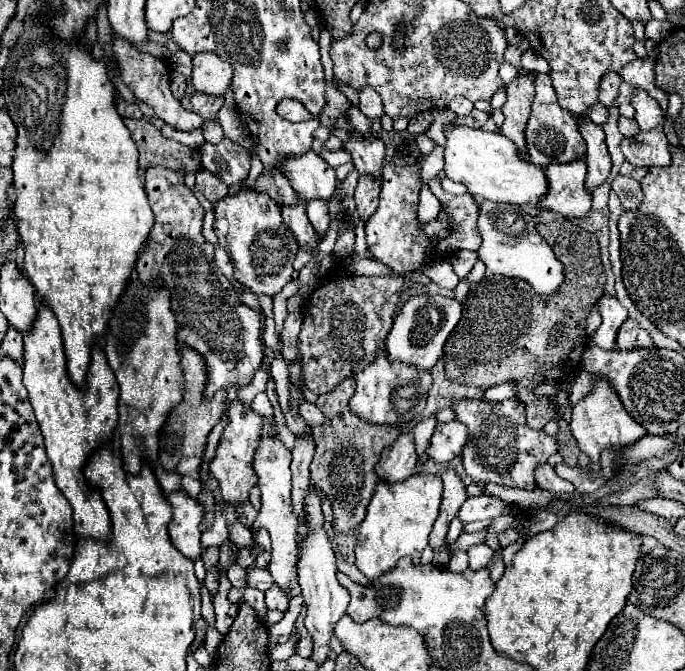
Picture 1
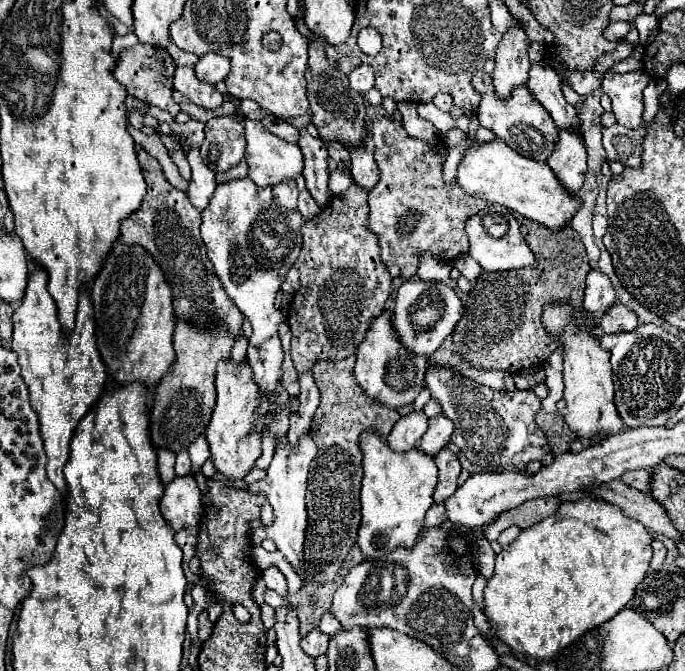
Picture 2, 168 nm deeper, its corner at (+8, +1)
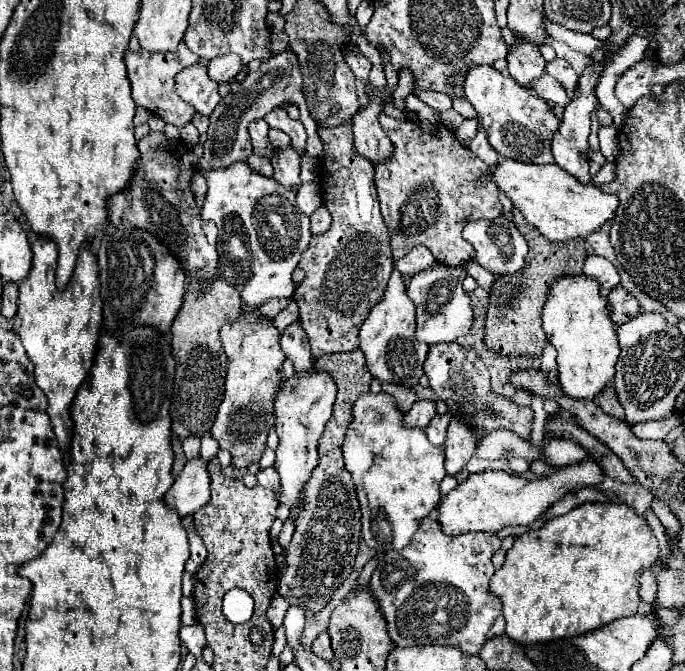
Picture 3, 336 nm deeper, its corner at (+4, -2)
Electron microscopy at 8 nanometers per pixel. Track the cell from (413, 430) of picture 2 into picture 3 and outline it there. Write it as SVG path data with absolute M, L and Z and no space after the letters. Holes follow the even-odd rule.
M417 400L413 404L413 408L403 416L403 426L405 428L421 428L425 430L427 424L433 420L435 416L435 402L431 400Z

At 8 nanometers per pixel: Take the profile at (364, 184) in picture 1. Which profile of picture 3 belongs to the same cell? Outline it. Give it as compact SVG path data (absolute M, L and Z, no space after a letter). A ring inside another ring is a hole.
M371 100L367 108L359 110L359 114L353 118L353 132L355 132L355 152L359 152L363 158L375 162L383 162L391 158L393 142L389 136L381 130L377 122L377 114L383 110L385 100Z

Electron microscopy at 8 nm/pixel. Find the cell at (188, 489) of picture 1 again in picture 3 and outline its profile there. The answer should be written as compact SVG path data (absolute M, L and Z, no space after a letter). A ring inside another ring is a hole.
M187 438L183 442L183 450L185 450L187 460L195 460L199 456L199 438Z

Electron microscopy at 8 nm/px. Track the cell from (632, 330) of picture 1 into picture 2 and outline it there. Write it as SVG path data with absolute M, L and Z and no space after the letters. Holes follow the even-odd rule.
M615 301L605 315L601 317L599 325L603 327L605 333L619 333L619 331L631 331L637 327L637 315L631 311L627 305Z

